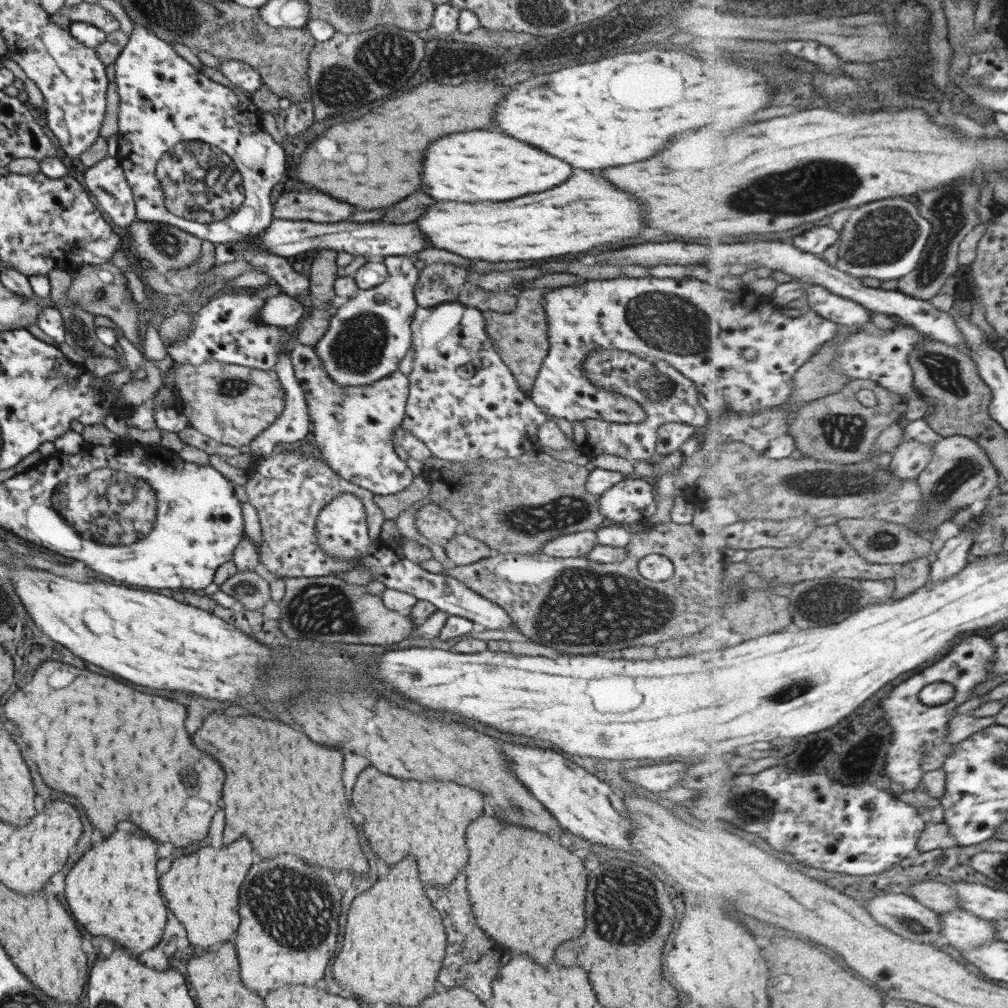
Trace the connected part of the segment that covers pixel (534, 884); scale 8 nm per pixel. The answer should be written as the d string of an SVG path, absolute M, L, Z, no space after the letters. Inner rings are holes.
M484 814L470 823L466 846L470 848L470 866L466 866L470 908L478 926L494 942L548 966L556 946L584 932L588 872L584 862L570 850L546 834L516 828ZM488 828L490 840L486 838Z

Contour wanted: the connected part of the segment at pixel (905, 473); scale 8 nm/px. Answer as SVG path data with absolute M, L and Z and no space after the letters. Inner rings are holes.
M904 442L898 447L890 464L891 472L898 478L918 479L926 467L934 460L935 446L922 442Z

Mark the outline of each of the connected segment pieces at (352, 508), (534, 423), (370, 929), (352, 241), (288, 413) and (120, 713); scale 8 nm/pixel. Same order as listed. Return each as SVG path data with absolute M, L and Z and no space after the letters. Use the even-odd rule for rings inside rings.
M343 492L320 512L316 520L316 537L318 547L339 560L357 560L357 568L365 568L374 576L374 581L384 584L386 589L407 592L417 600L428 600L437 610L447 612L452 616L470 619L473 623L484 625L488 630L512 630L511 618L507 612L491 600L468 589L458 579L442 573L433 573L421 567L410 559L399 554L399 539L384 542L372 542L368 538L366 511L358 496Z
M458 300L452 303L440 303L431 307L419 306L416 309L410 328L412 331L410 348L414 348L415 353L414 367L409 375L409 395L405 406L405 417L401 423L403 429L411 432L416 438L427 444L435 458L456 463L476 462L477 460L500 460L501 458L514 459L526 452L537 450L538 439L536 436L538 429L544 421L549 419L549 416L538 410L530 396L518 386L507 364L504 364L495 342L486 334L486 319L483 318L483 311L460 303Z
M412 858L398 862L390 876L378 880L366 894L354 898L352 908L348 912L346 936L342 942L342 950L336 956L332 968L334 978L346 986L346 990L368 1002L384 1002L384 1004L402 1004L402 1006L420 1006L420 1002L436 990L436 978L442 968L442 960L446 954L447 934L442 917L424 894L424 886L418 878L418 868Z
M272 219L272 222L261 232L257 240L261 250L288 258L307 251L318 249L335 250L337 253L346 251L354 257L364 255L369 259L381 259L392 255L410 256L428 248L424 234L416 224L390 224L384 221L354 221L319 223L301 220Z
M287 344L279 352L279 357L274 369L279 376L284 390L286 391L286 406L282 416L277 418L276 422L270 425L270 428L267 428L260 436L257 436L257 438L249 444L251 446L251 452L249 454L254 454L256 456L264 457L270 455L271 452L276 450L275 446L280 443L296 445L298 442L302 442L310 431L311 420L309 419L309 406L306 402L303 390L301 389L301 384L295 377L291 354L290 350L288 350Z
M44 662L34 672L32 682L26 684L22 690L18 690L6 702L4 716L10 722L10 726L14 726L16 732L28 744L32 758L38 764L38 770L40 770L42 778L48 782L48 786L56 792L70 794L80 804L84 802L82 806L88 814L88 820L94 824L94 828L102 830L104 836L112 834L116 830L118 822L130 820L162 844L170 842L176 848L188 848L208 836L212 816L220 808L216 804L222 798L224 772L220 766L214 770L204 770L204 766L196 766L196 762L200 760L200 750L196 750L192 746L192 740L184 728L186 710L182 704L176 704L176 702L170 702L170 700L158 698L158 696L148 696L148 698L146 696L148 694L136 692L112 678L98 676L98 674L92 674L86 670L78 670L74 666L60 664L60 662ZM188 770L189 775L194 775L193 770L198 772L196 786L202 790L184 790L188 786L182 782L182 778ZM120 784L126 784L124 788L128 792L118 792L118 788L122 788ZM188 800L202 800L208 806L184 806Z

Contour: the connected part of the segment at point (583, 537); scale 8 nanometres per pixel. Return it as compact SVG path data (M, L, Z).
M587 529L578 533L570 533L558 536L542 546L538 553L554 558L579 558L588 555L592 548L598 546L598 538L595 530Z

